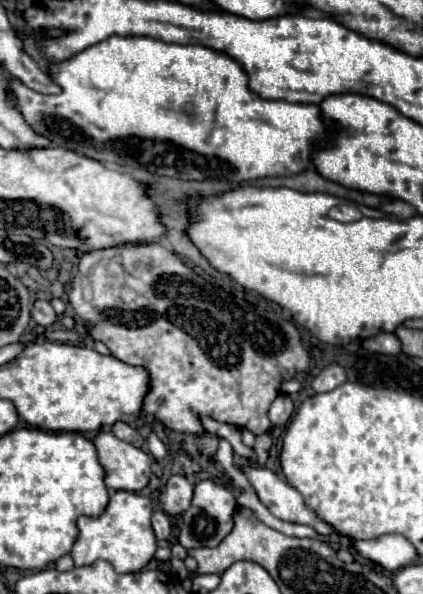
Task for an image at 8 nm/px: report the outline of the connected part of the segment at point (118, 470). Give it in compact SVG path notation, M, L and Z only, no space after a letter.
M100 431L92 443L98 451L100 465L104 467L104 483L108 489L140 491L148 485L152 475L152 461L142 449L106 431Z

